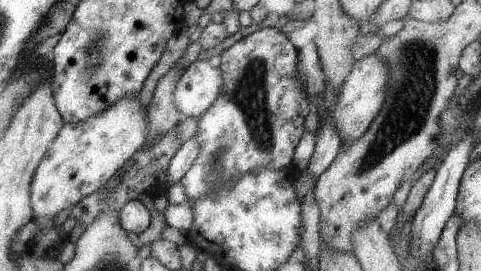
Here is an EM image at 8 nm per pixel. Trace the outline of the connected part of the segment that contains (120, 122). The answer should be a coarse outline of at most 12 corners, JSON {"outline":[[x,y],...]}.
{"outline":[[137,95],[66,123],[35,171],[34,217],[107,184],[148,134]]}

